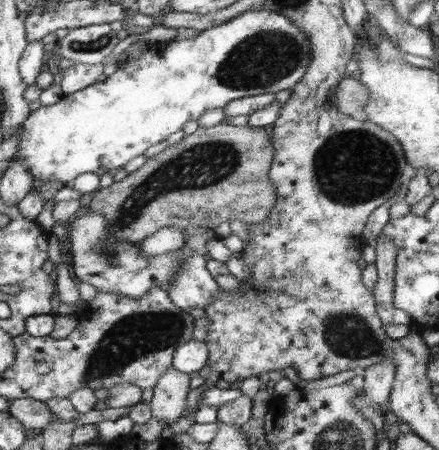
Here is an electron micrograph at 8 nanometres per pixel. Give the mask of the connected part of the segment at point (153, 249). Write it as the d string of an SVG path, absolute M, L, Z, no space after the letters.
M164 227L139 243L139 255L145 259L175 252L185 246L184 233L177 227Z

